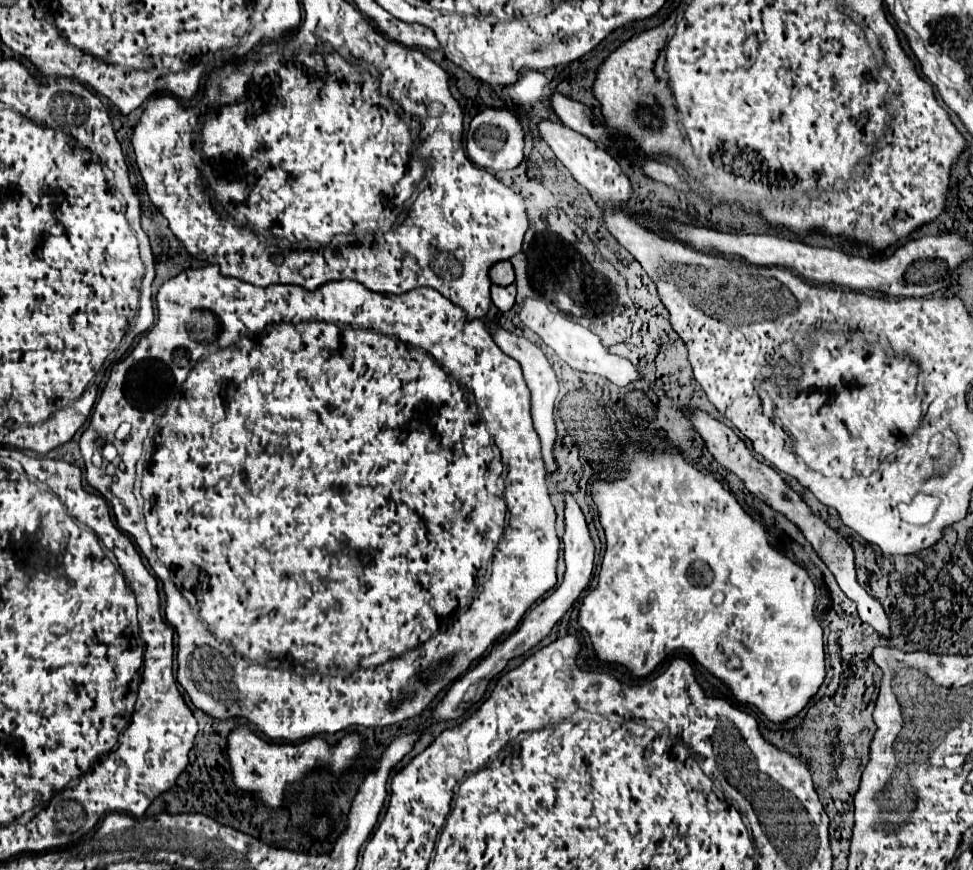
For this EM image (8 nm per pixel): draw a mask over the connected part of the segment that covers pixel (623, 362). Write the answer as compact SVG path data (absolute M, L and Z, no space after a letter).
M526 299L522 309L520 309L520 319L536 335L540 335L540 339L550 349L554 349L554 353L560 359L564 359L572 369L602 375L608 381L612 381L614 385L618 385L618 387L628 387L634 381L642 379L642 375L636 371L636 367L628 359L622 359L618 355L608 353L608 349L604 349L604 345L600 343L598 335L594 335L590 329L578 325L575 316L560 313L552 303L546 303L546 301L540 301L540 299Z

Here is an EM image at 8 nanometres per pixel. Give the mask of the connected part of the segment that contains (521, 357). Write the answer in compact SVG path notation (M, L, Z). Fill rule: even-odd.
M490 325L492 329L492 335L494 335L494 341L498 343L498 347L508 353L510 357L514 357L522 371L524 371L524 379L526 379L526 385L530 387L530 399L532 399L532 419L534 419L534 429L540 437L540 445L542 445L542 457L544 457L544 463L546 463L546 477L550 477L554 471L558 471L558 463L556 463L556 457L554 457L554 443L556 443L556 425L554 425L554 401L556 401L556 395L558 395L558 379L552 371L552 365L548 363L546 355L540 351L538 345L530 343L528 339L524 337L518 337L514 333L508 333L504 331L502 327L498 325Z

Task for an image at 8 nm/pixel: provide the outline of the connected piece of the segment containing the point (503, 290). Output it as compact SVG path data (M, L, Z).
M492 285L492 303L502 311L510 311L516 303L516 285L508 285L508 287L498 287Z

